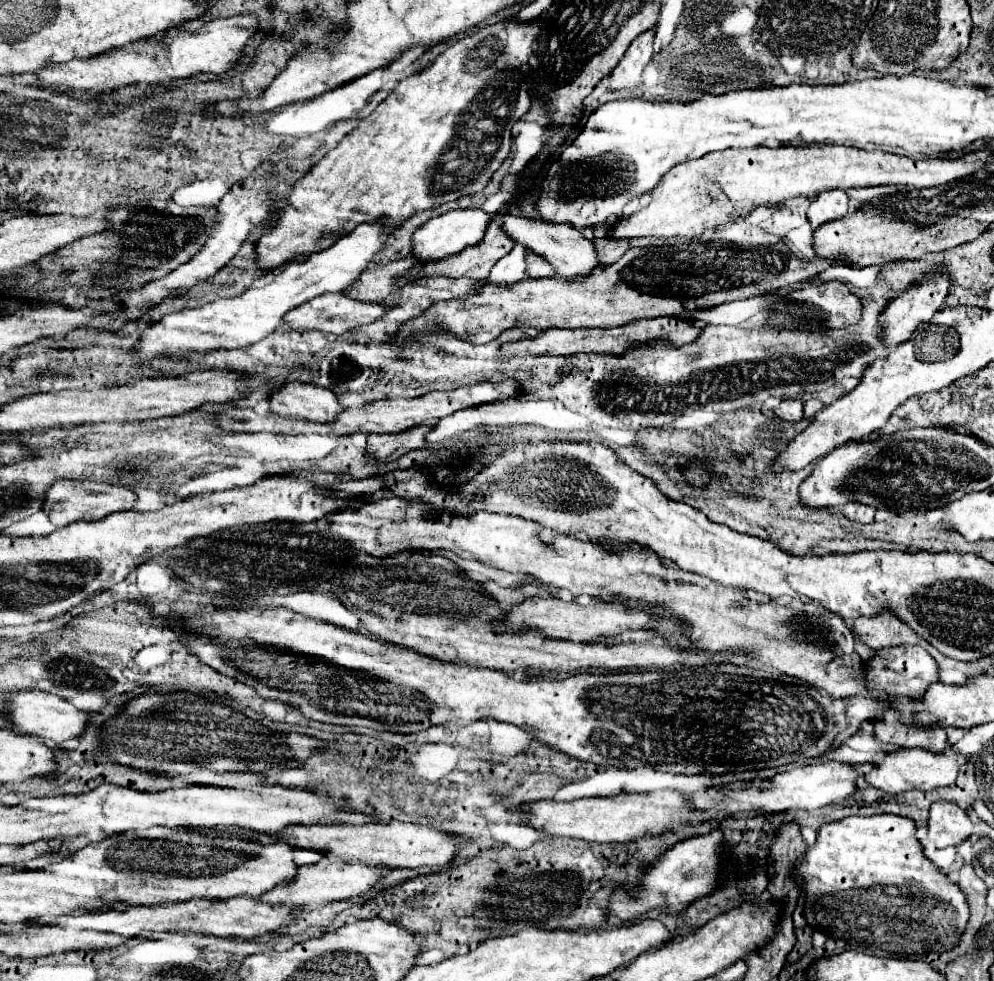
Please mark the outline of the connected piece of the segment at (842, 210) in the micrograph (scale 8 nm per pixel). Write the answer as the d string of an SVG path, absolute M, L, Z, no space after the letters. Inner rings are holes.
M830 190L818 194L818 198L810 204L806 216L808 222L812 224L812 230L818 226L830 222L830 220L840 220L848 214L848 196L844 190Z

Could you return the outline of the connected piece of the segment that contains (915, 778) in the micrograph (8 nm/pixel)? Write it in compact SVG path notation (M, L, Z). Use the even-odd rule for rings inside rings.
M950 746L942 754L932 754L922 748L896 750L896 752L886 754L880 762L872 764L872 768L866 770L866 774L864 774L864 780L870 786L880 788L890 794L898 794L898 792L906 792L906 790L914 790L914 788L928 792L928 790L934 790L940 786L950 786L956 780L958 770L964 762L966 762L966 756L956 754Z

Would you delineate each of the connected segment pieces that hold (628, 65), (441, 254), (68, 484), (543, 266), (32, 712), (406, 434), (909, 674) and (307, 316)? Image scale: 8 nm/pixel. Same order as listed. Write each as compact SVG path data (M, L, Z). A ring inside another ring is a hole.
M654 28L638 36L618 66L608 74L606 90L636 90L642 84L642 74L654 56Z
M470 208L468 210L454 210L454 212L446 212L442 216L430 218L424 226L420 226L414 236L412 236L412 256L416 262L434 262L434 260L444 260L448 256L454 256L458 252L462 252L466 246L474 246L484 238L486 226L490 222L490 214L486 214L484 210L478 208Z
M56 480L46 488L44 512L56 528L68 526L78 520L102 520L120 510L132 510L136 504L136 494L128 488L100 482L76 482L76 480Z
M526 248L526 272L530 274L530 278L552 278L556 274L554 268L550 268L546 260L542 260L542 256L530 252L528 248Z
M24 692L14 696L10 702L10 730L18 732L18 734L30 734L30 736L38 736L44 742L66 742L72 738L80 738L90 722L90 714L78 710L76 706L72 706L70 702L48 694L48 692Z
M414 426L398 434L370 434L368 452L376 462L392 462L410 450L426 448L426 432L428 426Z
M894 646L894 648L882 648L882 652L874 652L868 660L862 660L866 668L866 688L870 688L870 694L886 692L888 696L908 696L908 698L920 698L926 688L934 682L938 682L938 664L934 658L920 646Z
M322 294L322 296L316 296L314 300L308 300L306 304L298 306L298 308L286 312L284 322L286 322L288 328L296 328L296 330L320 330L320 332L330 332L330 334L340 336L340 334L344 334L344 332L348 332L352 328L376 322L378 318L382 318L382 314L386 310L388 308L384 308L380 304L366 304L366 302L352 300L346 294Z

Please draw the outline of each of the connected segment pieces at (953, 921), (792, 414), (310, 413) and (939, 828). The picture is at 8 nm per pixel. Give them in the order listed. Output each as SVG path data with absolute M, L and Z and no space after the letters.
M880 814L870 818L848 816L822 824L816 842L792 866L792 880L800 884L804 894L806 922L834 940L844 940L850 950L872 956L900 958L930 950L950 950L960 940L960 934L970 918L966 896L924 858L922 846L914 834L914 820L896 814Z
M790 398L790 400L782 400L774 412L782 418L782 420L788 420L788 422L800 422L804 418L804 402L800 398Z
M292 382L278 388L270 396L270 406L274 414L320 424L336 420L338 412L344 412L344 406L332 390L302 382Z
M934 802L930 808L928 836L934 840L936 848L958 846L974 836L974 832L978 832L976 828L978 824L974 824L970 816L954 802Z

